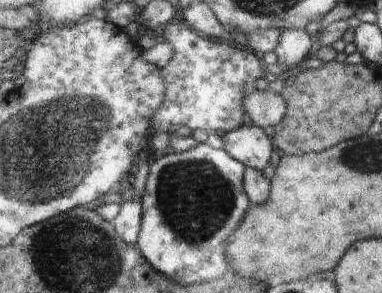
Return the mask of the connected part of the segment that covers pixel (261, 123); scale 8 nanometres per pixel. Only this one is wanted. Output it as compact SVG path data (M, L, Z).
M269 88L251 92L243 98L242 106L253 125L261 129L277 125L286 116L286 103L283 98Z

